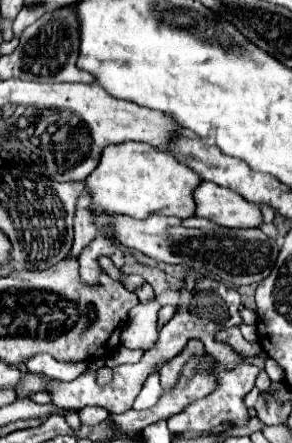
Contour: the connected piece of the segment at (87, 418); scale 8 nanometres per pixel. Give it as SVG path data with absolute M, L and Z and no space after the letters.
M83 408L83 410L79 412L81 424L85 424L85 426L97 426L97 424L103 422L107 416L109 416L109 412L107 412L105 408Z

